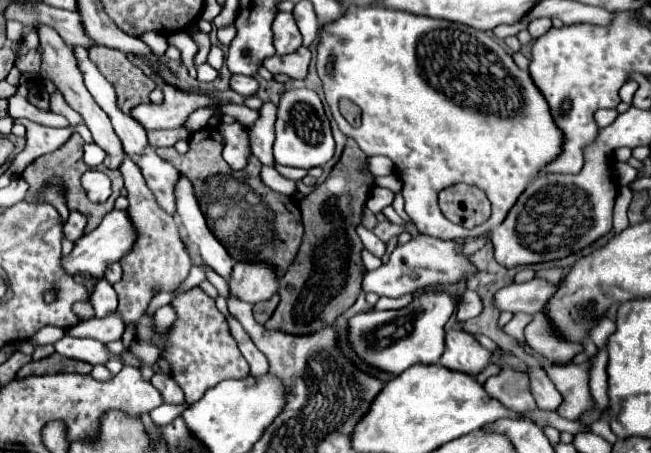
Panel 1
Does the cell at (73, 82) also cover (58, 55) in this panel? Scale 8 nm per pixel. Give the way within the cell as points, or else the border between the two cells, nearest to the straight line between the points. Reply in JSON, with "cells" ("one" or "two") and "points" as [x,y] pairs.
{"cells":"one","points":[[63,68]]}

